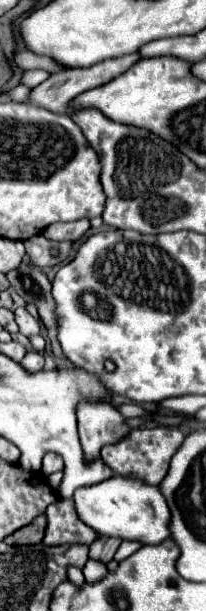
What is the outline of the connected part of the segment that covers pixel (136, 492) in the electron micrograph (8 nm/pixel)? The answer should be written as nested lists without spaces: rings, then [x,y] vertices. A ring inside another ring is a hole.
[[[115,474],[99,484],[77,488],[75,508],[79,512],[79,518],[103,536],[137,540],[141,544],[161,544],[163,540],[171,538],[171,512],[159,486],[145,484],[135,476]]]

